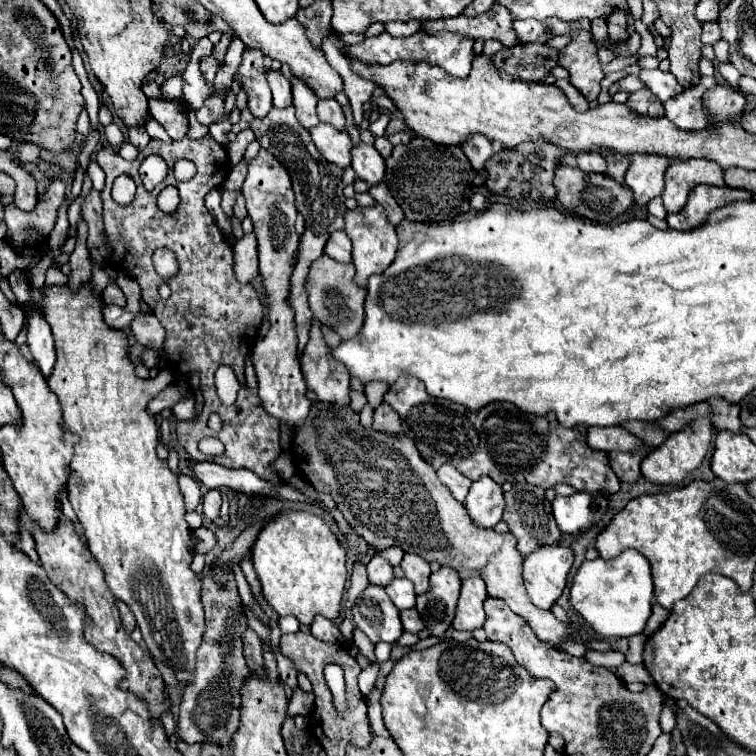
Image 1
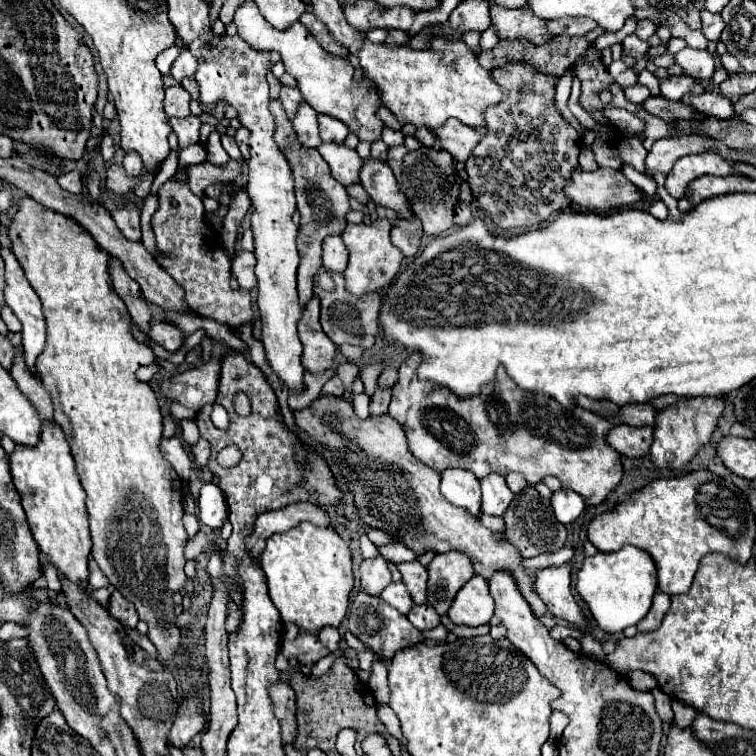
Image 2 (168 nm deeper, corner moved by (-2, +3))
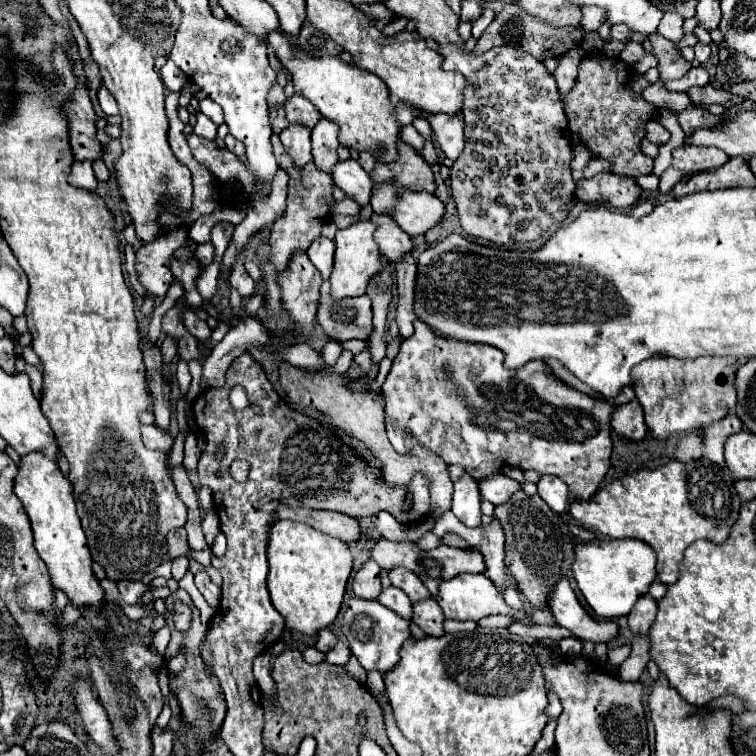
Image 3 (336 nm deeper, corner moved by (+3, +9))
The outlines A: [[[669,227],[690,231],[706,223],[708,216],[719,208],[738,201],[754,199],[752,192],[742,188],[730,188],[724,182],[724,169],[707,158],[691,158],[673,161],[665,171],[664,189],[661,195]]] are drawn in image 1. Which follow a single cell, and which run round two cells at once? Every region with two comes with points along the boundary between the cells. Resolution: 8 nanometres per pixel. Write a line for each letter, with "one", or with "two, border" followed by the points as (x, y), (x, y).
A: two, border (726, 185), (699, 184), (687, 196), (684, 206), (679, 211), (667, 213)

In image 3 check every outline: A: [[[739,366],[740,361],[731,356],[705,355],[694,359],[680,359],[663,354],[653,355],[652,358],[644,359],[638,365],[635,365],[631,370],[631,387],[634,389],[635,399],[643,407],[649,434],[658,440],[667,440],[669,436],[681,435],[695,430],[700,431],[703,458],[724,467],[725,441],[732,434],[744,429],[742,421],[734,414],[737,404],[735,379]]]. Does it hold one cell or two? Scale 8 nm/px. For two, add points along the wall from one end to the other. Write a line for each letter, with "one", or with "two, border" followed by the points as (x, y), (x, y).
A: two, border (733, 413), (728, 413), (722, 418), (707, 424), (700, 431)

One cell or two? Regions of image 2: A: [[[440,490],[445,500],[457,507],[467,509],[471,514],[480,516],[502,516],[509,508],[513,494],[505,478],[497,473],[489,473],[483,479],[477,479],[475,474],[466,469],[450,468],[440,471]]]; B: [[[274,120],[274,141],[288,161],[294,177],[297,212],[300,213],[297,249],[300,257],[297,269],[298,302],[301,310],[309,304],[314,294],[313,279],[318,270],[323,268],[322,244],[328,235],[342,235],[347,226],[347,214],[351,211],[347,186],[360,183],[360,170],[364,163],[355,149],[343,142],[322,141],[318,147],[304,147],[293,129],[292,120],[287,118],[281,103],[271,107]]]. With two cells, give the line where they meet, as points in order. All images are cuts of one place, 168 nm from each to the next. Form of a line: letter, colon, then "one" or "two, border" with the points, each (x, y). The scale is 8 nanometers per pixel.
A: two, border (480, 479), (481, 496), (480, 513)
B: two, border (316, 148), (328, 165), (330, 173), (346, 187)

